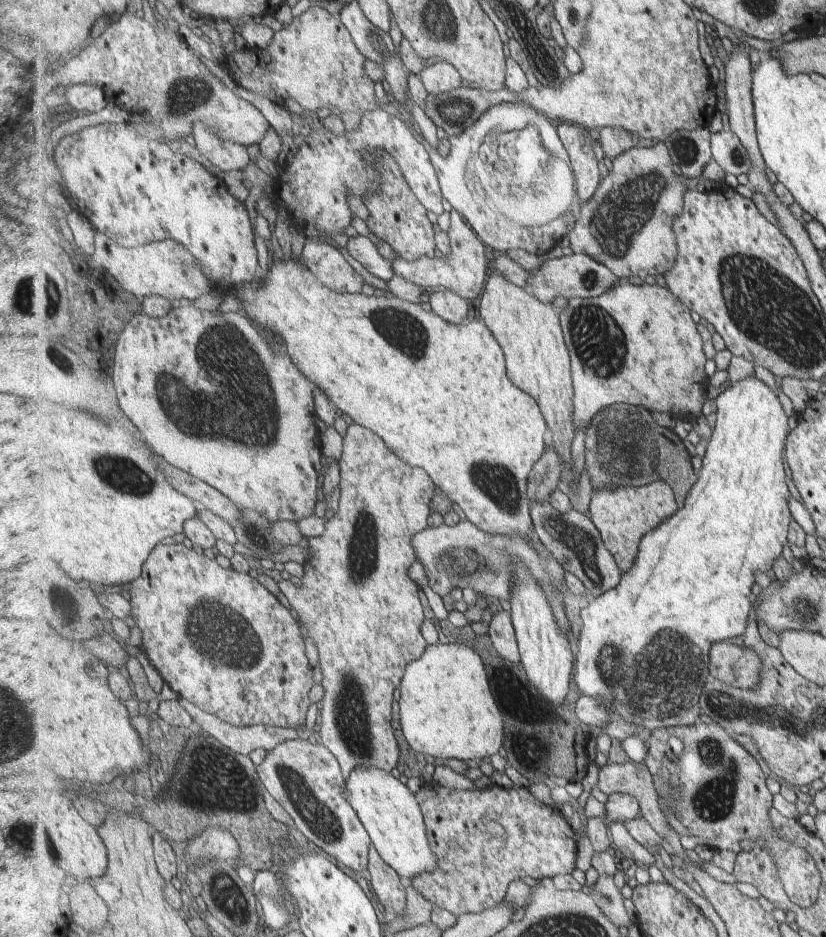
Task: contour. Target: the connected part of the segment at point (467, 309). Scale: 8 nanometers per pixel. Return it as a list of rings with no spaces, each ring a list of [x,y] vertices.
[[[430,291],[430,303],[433,310],[450,323],[465,324],[472,317],[470,302],[454,291]]]

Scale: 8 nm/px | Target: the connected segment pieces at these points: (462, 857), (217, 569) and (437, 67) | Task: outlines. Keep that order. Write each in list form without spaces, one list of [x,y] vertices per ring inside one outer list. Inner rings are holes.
[[[433,782],[423,784],[417,798],[423,807],[431,842],[439,857],[439,868],[438,874],[434,876],[436,880],[432,880],[430,873],[427,873],[411,880],[410,883],[430,900],[433,906],[440,906],[458,917],[482,913],[508,899],[508,892],[515,881],[521,881],[526,876],[541,881],[572,873],[576,869],[579,842],[575,828],[570,826],[568,818],[564,818],[558,810],[546,806],[533,796],[529,788],[508,789],[502,785],[492,784],[483,790],[462,791]],[[446,854],[450,868],[448,874],[446,874]],[[438,880],[444,880],[448,886],[434,888],[438,886]]]
[[[160,544],[156,546],[151,558],[148,560],[143,576],[130,584],[130,604],[132,606],[132,617],[136,621],[143,633],[143,650],[141,656],[146,660],[148,668],[155,669],[163,677],[164,681],[178,693],[178,696],[187,699],[194,705],[199,705],[206,713],[211,713],[216,717],[235,725],[236,727],[246,727],[253,725],[267,725],[272,727],[291,727],[306,722],[308,708],[312,704],[310,700],[310,690],[314,688],[316,680],[312,674],[310,660],[306,656],[306,631],[302,626],[292,608],[286,608],[260,580],[252,578],[252,574],[242,574],[232,568],[224,568],[218,560],[200,554],[194,548],[188,548],[180,544]]]
[[[447,61],[430,63],[420,72],[423,84],[432,95],[456,91],[462,87],[462,74]]]

